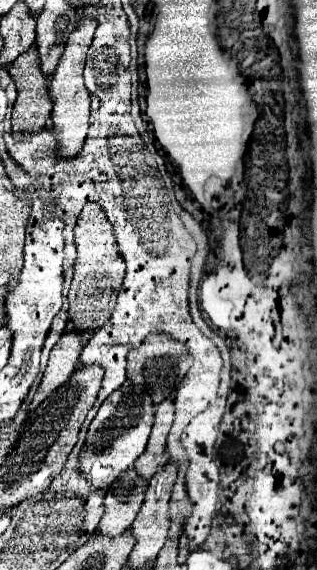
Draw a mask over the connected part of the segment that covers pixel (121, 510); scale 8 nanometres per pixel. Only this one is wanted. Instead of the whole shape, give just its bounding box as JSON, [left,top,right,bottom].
[97,469,149,535]

